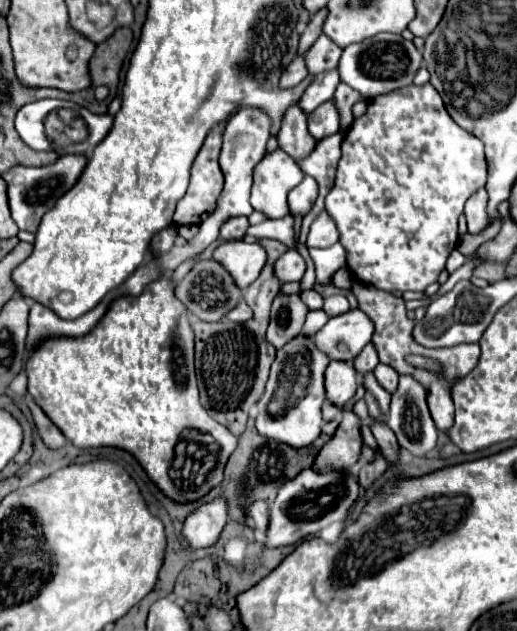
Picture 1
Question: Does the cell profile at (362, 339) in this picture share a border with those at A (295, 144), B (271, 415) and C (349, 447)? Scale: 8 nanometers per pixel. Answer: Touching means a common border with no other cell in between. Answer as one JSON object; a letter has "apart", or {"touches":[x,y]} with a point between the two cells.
{"A":"apart","B":{"touches":[320,350]},"C":"apart"}

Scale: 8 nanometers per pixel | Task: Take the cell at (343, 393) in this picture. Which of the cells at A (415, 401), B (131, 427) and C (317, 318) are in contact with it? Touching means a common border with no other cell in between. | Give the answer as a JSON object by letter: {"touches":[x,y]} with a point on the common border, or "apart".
{"A":"apart","B":"apart","C":"apart"}

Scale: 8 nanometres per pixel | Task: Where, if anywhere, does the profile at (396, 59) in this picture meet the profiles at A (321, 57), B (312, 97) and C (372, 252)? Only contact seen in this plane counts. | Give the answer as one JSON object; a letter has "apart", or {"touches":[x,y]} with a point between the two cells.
{"A":{"touches":[339,59]},"B":{"touches":[339,74]},"C":{"touches":[390,92]}}

